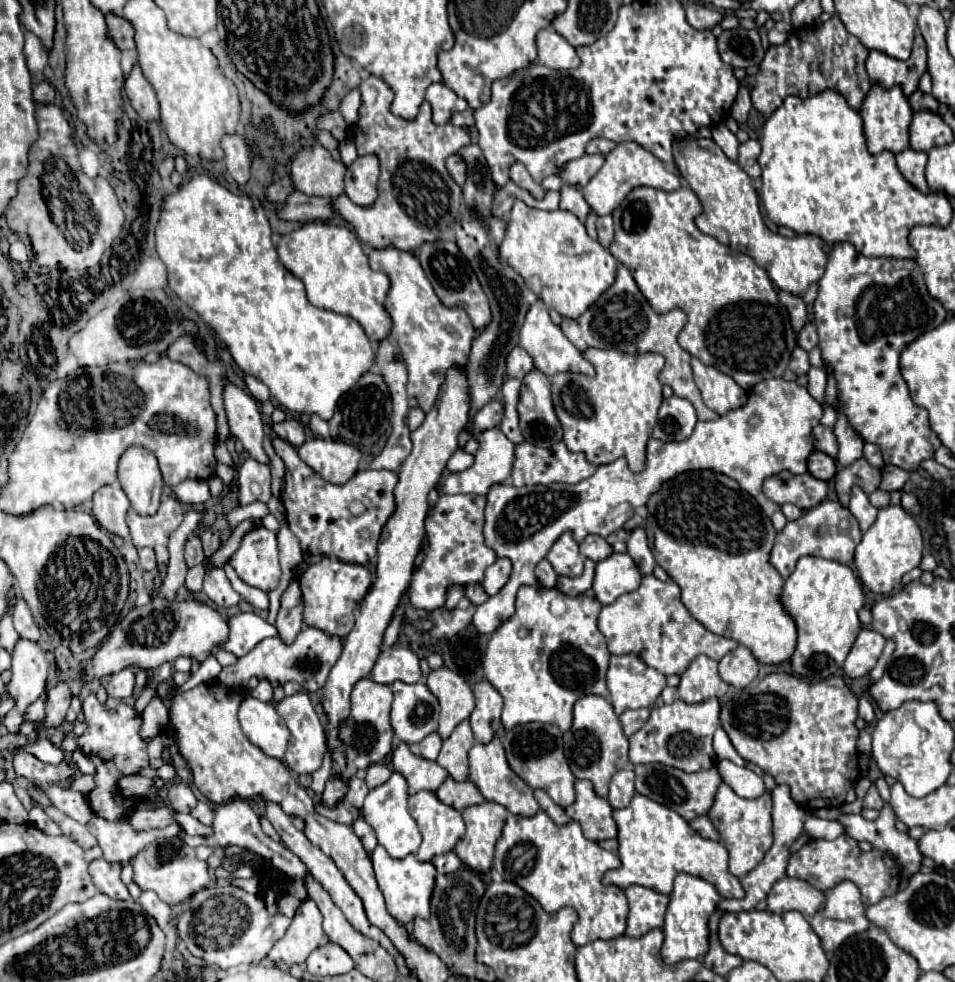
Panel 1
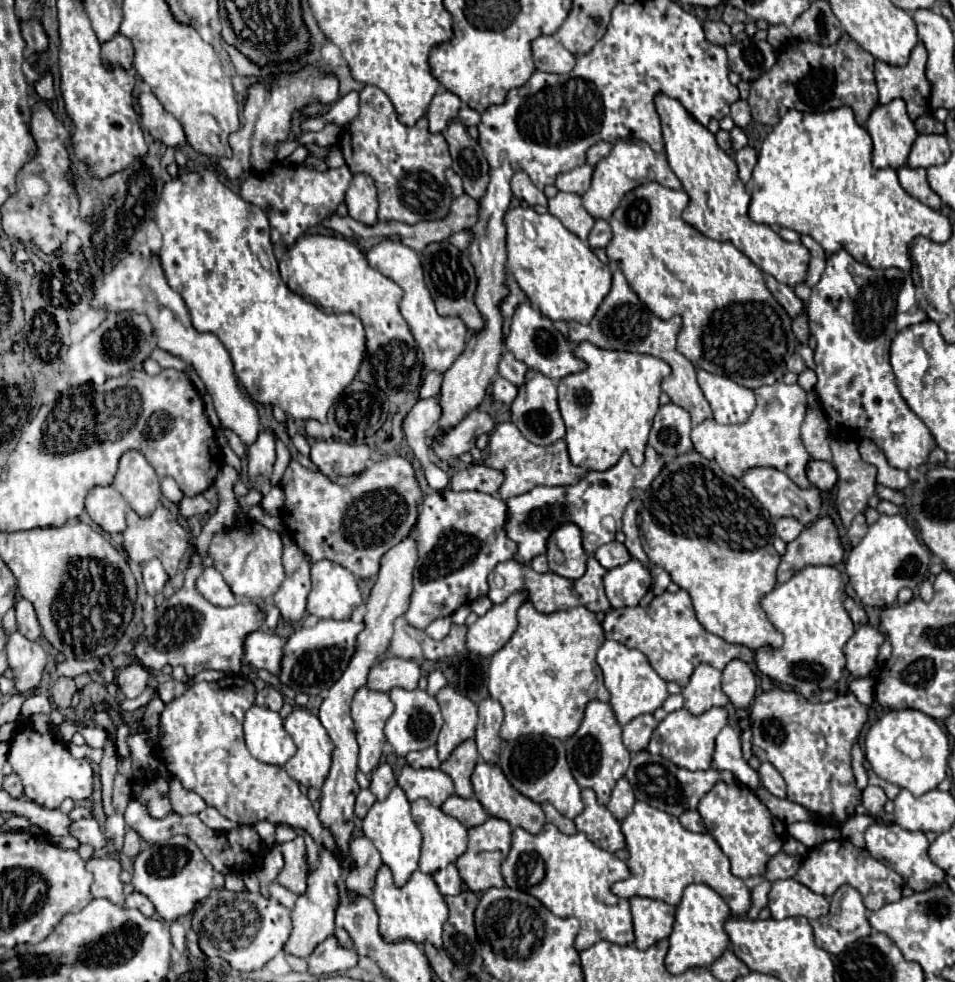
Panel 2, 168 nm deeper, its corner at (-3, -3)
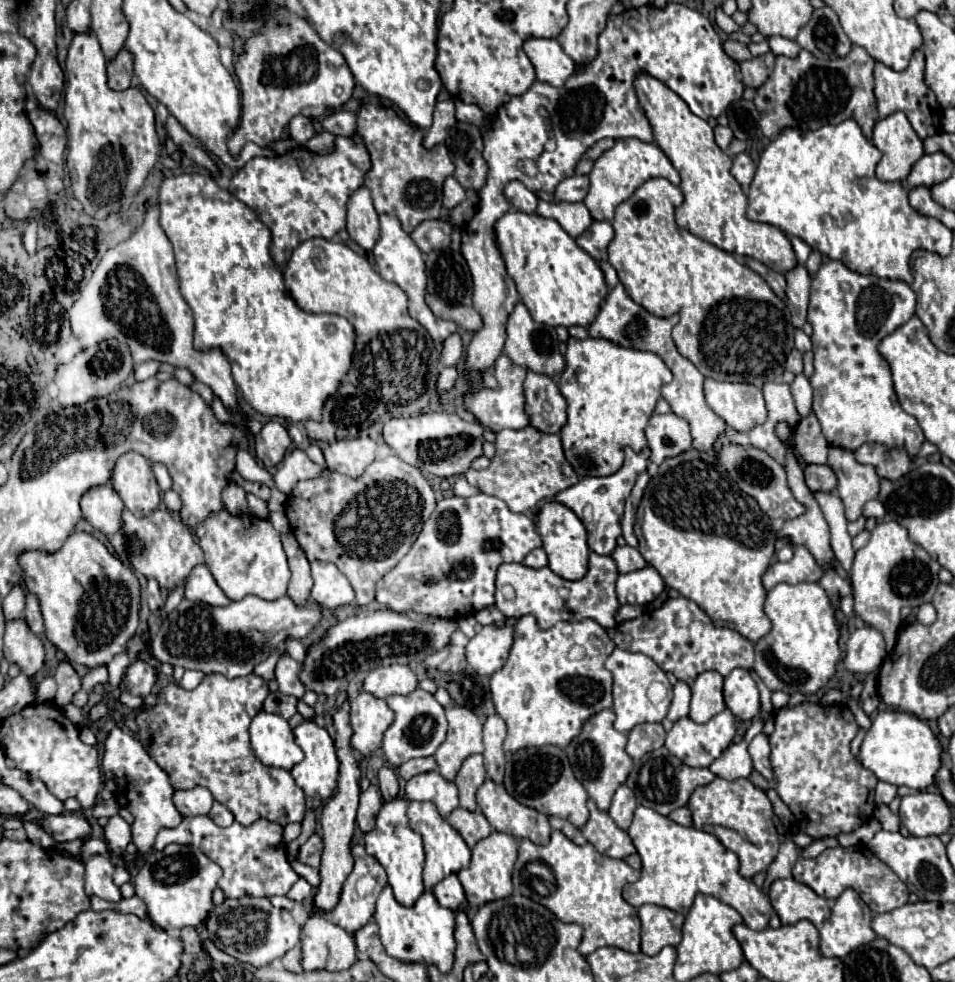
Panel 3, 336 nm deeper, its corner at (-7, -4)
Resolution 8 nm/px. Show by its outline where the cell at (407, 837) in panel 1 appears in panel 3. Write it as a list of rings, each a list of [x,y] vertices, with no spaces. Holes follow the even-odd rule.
[[[392,799],[386,801],[376,817],[376,827],[366,833],[366,851],[374,855],[380,865],[388,873],[388,883],[394,891],[394,897],[402,905],[412,905],[420,893],[424,891],[422,885],[422,867],[424,867],[424,847],[422,847],[422,837],[416,831],[410,831],[410,821],[406,819],[406,799]]]

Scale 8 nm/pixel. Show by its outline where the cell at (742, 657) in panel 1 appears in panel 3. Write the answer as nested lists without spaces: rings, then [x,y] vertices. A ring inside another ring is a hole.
[[[734,669],[724,679],[724,701],[738,719],[754,719],[760,713],[760,693],[748,669]]]

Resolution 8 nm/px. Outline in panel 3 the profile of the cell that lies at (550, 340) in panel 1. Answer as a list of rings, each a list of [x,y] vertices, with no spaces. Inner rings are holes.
[[[518,303],[518,305],[514,307],[514,313],[512,313],[510,319],[508,319],[504,353],[512,359],[512,363],[516,363],[516,365],[520,365],[520,367],[526,367],[526,369],[530,369],[530,371],[534,371],[534,373],[558,377],[558,375],[566,369],[564,355],[560,353],[560,339],[558,339],[558,335],[556,335],[556,329],[554,329],[554,327],[548,327],[548,325],[544,325],[544,323],[534,321],[524,303]]]

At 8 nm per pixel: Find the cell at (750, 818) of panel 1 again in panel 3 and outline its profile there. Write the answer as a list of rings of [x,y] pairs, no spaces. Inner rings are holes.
[[[716,777],[710,785],[698,787],[692,793],[688,807],[692,811],[696,829],[716,835],[726,849],[738,855],[740,875],[746,879],[752,879],[756,873],[766,871],[768,865],[774,861],[778,847],[788,837],[788,831],[776,817],[766,793],[754,787],[748,779],[726,781],[722,777]]]

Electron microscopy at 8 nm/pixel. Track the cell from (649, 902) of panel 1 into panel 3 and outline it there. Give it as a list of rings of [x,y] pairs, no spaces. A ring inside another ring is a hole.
[[[642,905],[638,909],[642,921],[642,953],[656,955],[662,947],[676,947],[682,937],[684,915],[658,905]]]

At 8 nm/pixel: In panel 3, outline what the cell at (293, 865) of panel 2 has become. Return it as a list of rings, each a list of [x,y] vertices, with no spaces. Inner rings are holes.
[[[314,833],[300,849],[298,849],[298,855],[296,859],[304,865],[310,865],[310,867],[318,867],[320,865],[320,851],[322,851],[322,841],[320,837]]]

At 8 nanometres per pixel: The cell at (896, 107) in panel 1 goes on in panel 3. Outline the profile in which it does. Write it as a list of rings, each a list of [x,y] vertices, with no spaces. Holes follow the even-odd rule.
[[[902,111],[874,125],[872,143],[882,151],[882,159],[876,165],[876,177],[882,181],[904,181],[912,165],[924,155],[922,139]]]

